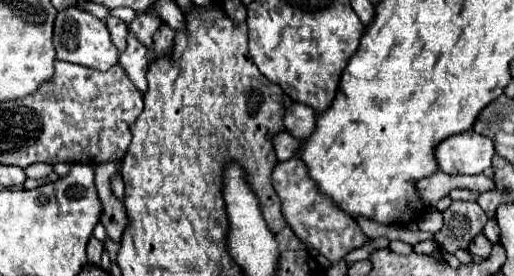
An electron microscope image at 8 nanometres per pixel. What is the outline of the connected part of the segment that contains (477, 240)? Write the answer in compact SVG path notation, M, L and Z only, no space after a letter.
M480 235L480 237L474 237L474 239L472 239L472 245L468 247L468 251L470 251L472 255L478 255L478 257L486 259L486 257L490 255L490 251L492 251L492 243L490 243L484 235Z

